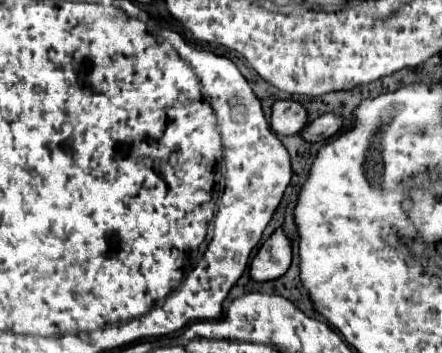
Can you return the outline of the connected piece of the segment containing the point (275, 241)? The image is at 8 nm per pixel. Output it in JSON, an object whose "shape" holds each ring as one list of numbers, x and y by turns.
{"shape":[[277,229,251,261,249,275,253,281,273,281,287,273,291,265,291,245,281,229]]}

